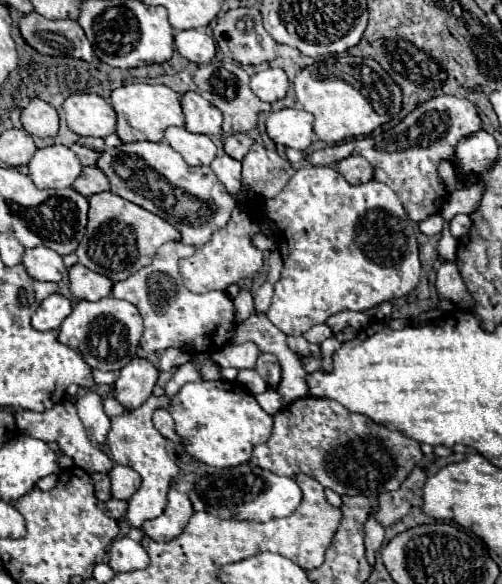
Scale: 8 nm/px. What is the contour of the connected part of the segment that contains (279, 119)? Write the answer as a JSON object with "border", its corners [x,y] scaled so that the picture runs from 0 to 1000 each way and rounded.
{"border":[[[562,185],[530,205],[530,229],[546,247],[610,260],[622,247],[625,199],[602,185]]]}

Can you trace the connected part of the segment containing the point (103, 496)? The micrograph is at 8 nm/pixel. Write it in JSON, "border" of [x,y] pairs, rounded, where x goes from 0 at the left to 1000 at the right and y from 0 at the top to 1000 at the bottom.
{"border":[[[183,812],[187,822],[187,839],[191,839],[191,853],[203,860],[215,860],[219,849],[219,818],[215,812]]]}

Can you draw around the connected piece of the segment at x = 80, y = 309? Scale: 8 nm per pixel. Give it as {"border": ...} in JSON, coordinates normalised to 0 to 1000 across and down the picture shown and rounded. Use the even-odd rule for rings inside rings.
{"border":[[[211,507],[195,517],[175,514],[151,517],[143,538],[120,558],[116,582],[127,592],[155,599],[179,630],[211,637],[211,634],[239,634],[271,610],[279,575],[283,575],[283,545],[275,531],[251,514]]]}

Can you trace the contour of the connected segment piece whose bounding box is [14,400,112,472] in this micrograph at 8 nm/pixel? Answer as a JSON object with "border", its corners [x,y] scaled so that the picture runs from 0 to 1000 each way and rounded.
{"border":[[[127,685],[120,688],[116,695],[104,695],[100,702],[88,702],[88,705],[64,705],[64,702],[40,702],[28,709],[32,716],[32,729],[44,743],[52,747],[64,747],[64,750],[76,750],[76,753],[88,753],[88,757],[112,757],[120,764],[120,774],[139,781],[147,788],[151,798],[167,801],[171,808],[215,808],[223,801],[223,788],[199,771],[199,767],[187,767],[171,747],[171,736],[163,729],[163,719],[155,716],[151,709],[151,699],[139,685]]]}

